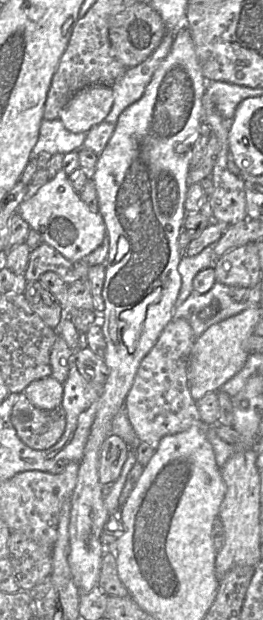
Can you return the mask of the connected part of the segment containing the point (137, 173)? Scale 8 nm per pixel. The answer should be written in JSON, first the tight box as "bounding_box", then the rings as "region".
{"bounding_box":[68,27,207,596],"region":[[[184,27],[176,33],[170,53],[154,73],[143,97],[126,108],[119,116],[113,135],[98,156],[95,169],[90,172],[90,178],[94,180],[97,189],[98,212],[103,217],[109,237],[109,252],[105,263],[105,281],[102,289],[104,310],[98,319],[106,342],[103,360],[108,369],[108,376],[102,389],[83,458],[79,462],[77,482],[71,496],[68,564],[74,584],[79,589],[79,596],[98,586],[104,555],[101,534],[109,512],[105,507],[103,486],[98,477],[102,445],[111,434],[113,418],[124,408],[126,396],[141,361],[155,345],[166,325],[173,320],[175,302],[181,287],[178,265],[182,254],[178,239],[187,215],[185,200],[190,186],[187,177],[192,158],[193,140],[203,122],[203,96],[206,90],[207,81],[202,73],[191,33],[188,28]]]}

